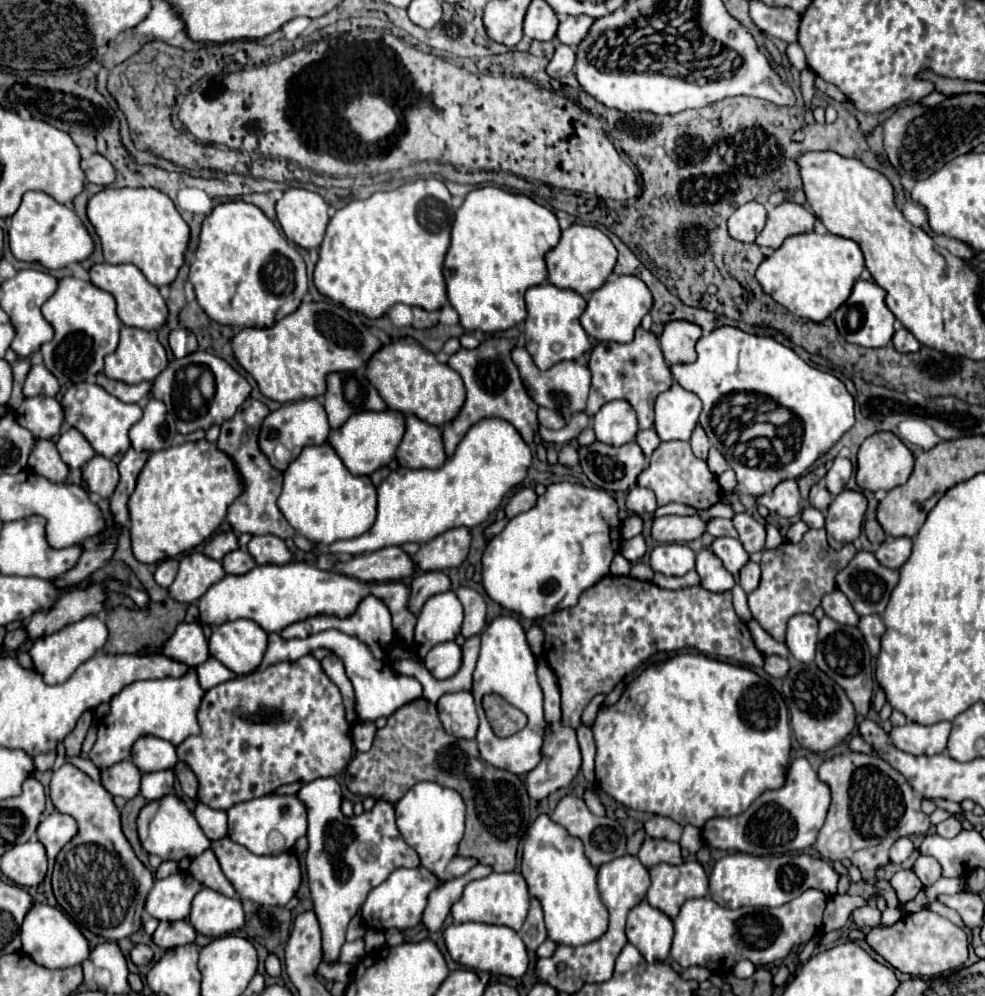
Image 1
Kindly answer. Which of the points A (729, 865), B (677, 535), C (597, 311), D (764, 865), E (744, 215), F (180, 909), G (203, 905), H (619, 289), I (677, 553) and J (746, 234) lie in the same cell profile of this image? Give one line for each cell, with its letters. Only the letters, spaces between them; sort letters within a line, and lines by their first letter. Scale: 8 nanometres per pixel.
A D
B
C H
E J
F
G
I

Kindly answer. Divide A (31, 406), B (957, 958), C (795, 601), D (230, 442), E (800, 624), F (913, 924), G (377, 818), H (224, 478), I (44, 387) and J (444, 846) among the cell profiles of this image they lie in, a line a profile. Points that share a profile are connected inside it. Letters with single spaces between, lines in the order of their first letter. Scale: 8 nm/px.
A
B F
C
D
E
G
H
I
J

